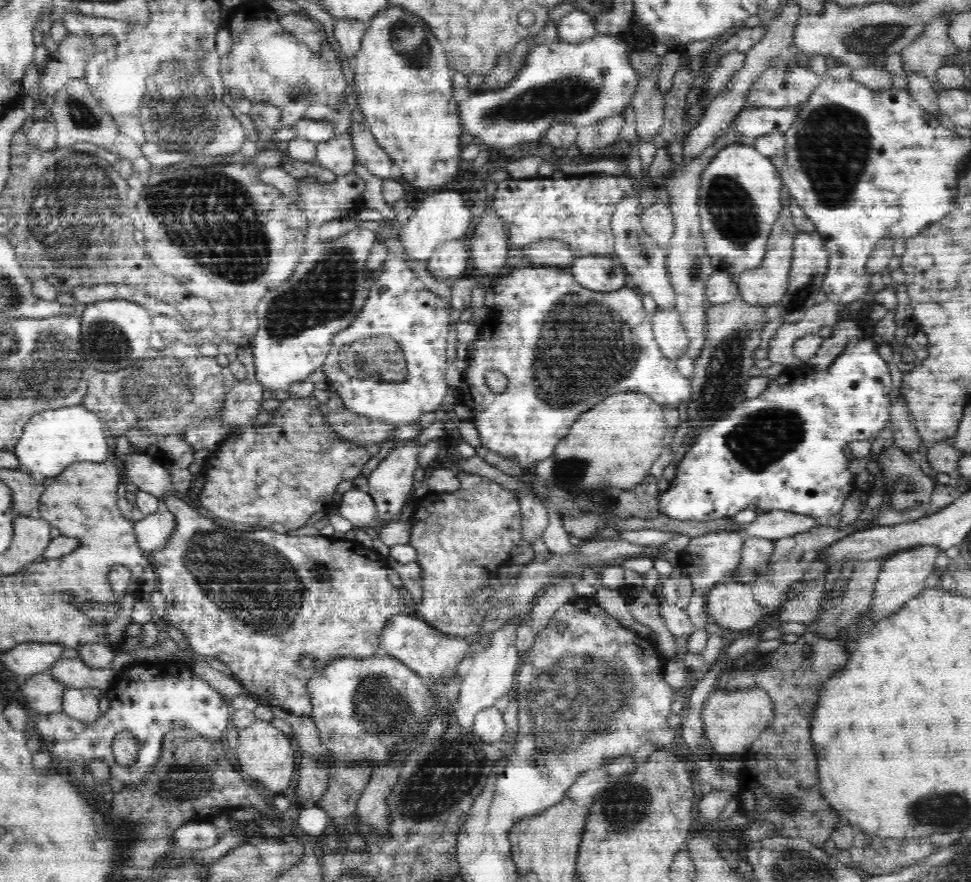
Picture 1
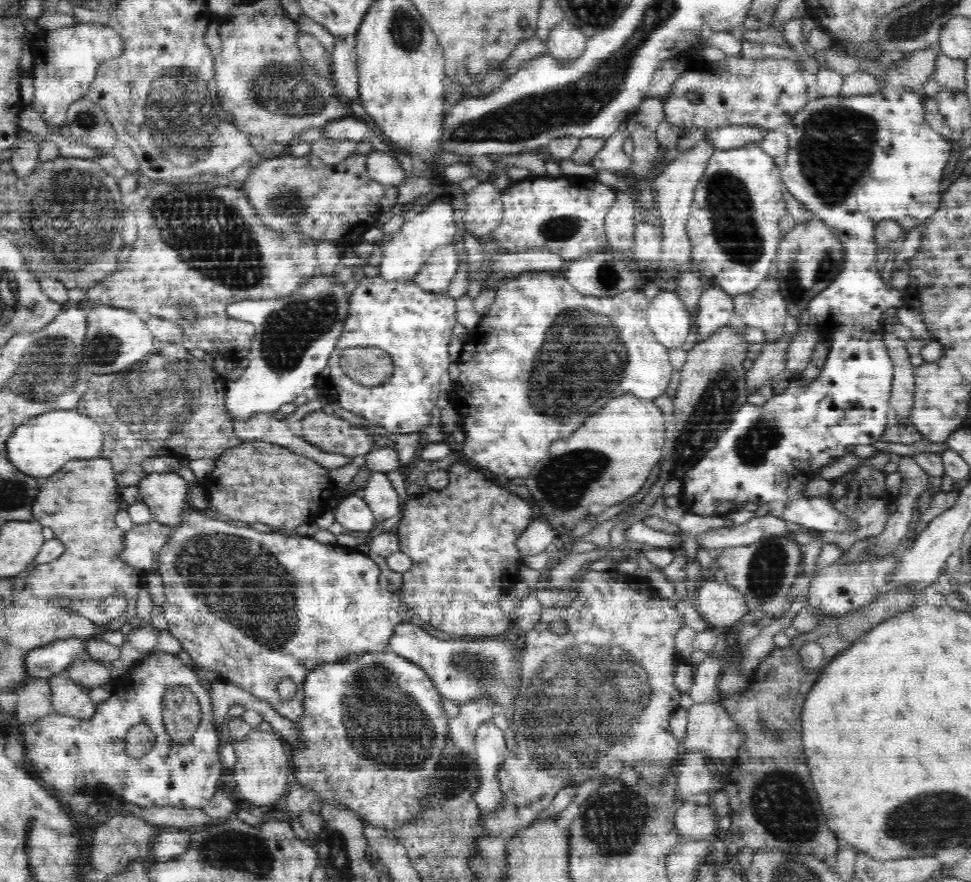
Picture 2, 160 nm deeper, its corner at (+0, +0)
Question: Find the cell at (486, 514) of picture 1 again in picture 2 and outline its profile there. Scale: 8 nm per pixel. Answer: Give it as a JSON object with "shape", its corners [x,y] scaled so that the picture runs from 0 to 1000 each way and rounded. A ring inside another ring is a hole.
{"shape":[[[477,520],[471,525],[467,525],[460,531],[463,540],[462,548],[456,556],[444,556],[441,560],[435,560],[429,563],[422,563],[417,568],[414,580],[414,586],[410,592],[410,602],[408,603],[411,610],[411,624],[419,628],[425,637],[422,646],[415,650],[414,656],[414,683],[421,689],[421,694],[426,700],[426,703],[439,705],[446,712],[468,719],[468,721],[481,723],[502,723],[505,721],[519,718],[523,712],[528,710],[528,698],[517,693],[513,683],[517,675],[525,667],[525,664],[532,659],[533,643],[538,637],[538,628],[532,624],[531,612],[536,610],[536,605],[540,603],[540,599],[548,592],[548,587],[553,583],[553,577],[544,568],[529,559],[526,559],[521,553],[509,548],[499,534],[493,533],[491,529],[484,528],[483,523]]]}

